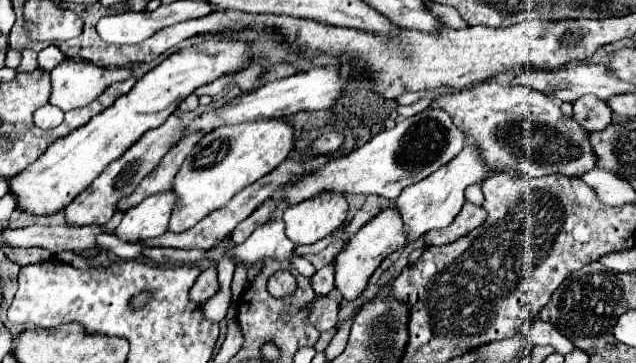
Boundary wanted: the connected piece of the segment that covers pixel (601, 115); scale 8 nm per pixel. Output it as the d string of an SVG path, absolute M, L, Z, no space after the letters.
M583 96L573 104L573 118L587 132L599 132L611 124L611 108L595 96Z

